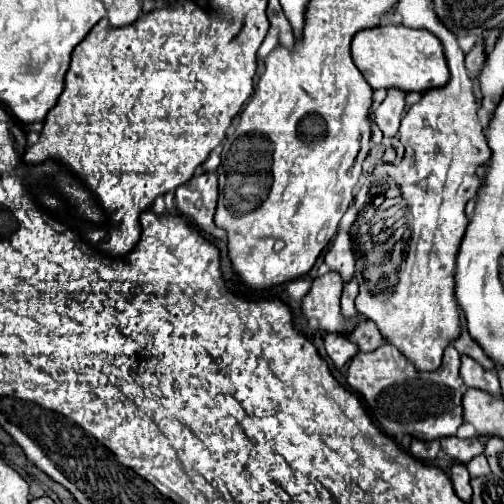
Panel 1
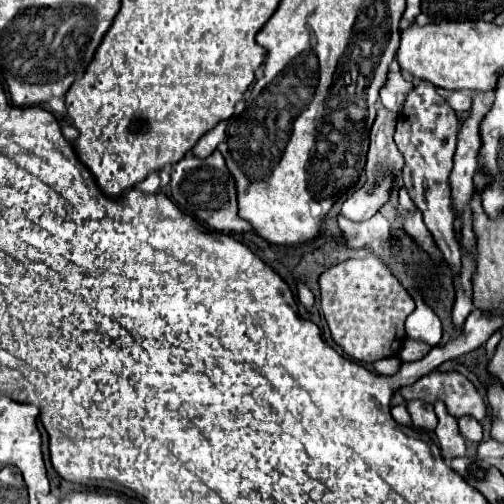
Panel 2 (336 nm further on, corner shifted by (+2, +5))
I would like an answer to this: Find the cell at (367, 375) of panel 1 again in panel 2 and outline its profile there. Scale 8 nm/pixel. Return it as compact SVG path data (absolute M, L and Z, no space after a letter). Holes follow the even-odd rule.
M432 371L424 377L420 377L416 383L402 387L400 395L410 399L422 399L428 403L434 403L436 399L442 399L448 407L448 411L456 417L470 415L478 421L482 421L488 413L488 407L480 393L476 391L474 383L466 379L462 373L438 373Z

